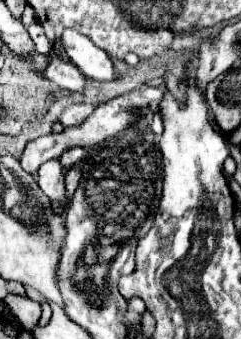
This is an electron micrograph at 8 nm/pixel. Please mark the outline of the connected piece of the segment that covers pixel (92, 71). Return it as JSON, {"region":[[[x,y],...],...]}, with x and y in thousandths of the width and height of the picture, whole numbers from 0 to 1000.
{"region":[[[270,88],[261,94],[261,136],[286,165],[286,177],[378,236],[402,242],[469,242],[485,236],[494,212],[469,195],[469,177],[436,147],[394,136],[361,106],[311,94],[311,88]]]}

